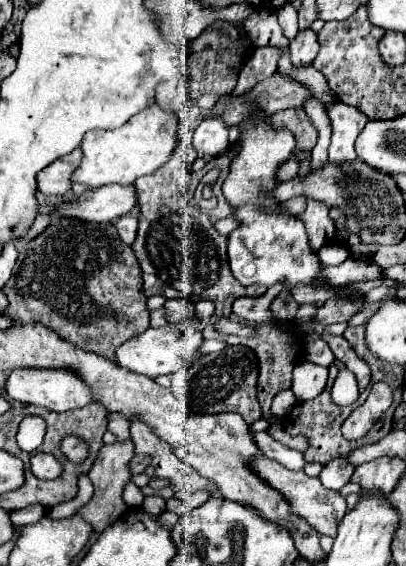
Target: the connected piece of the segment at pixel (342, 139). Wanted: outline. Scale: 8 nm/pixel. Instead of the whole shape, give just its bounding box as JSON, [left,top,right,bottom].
[327,101,367,159]

